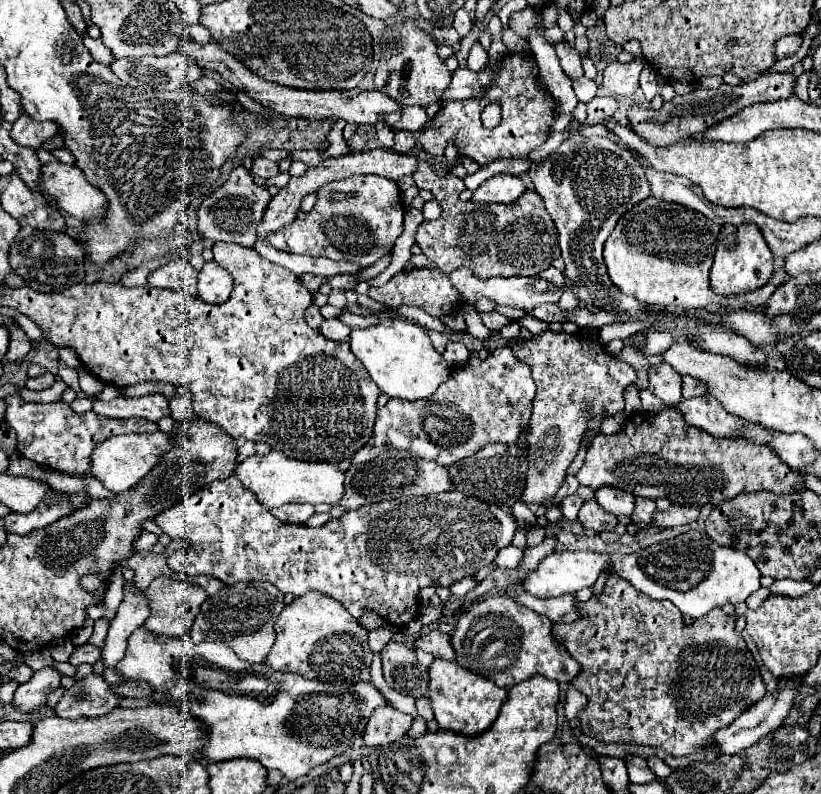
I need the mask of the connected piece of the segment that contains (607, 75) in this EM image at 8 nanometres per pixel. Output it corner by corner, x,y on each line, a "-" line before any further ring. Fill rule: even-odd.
634,59
630,63
610,63
602,75
602,87
620,97
632,95
638,89
638,77
644,63
644,59

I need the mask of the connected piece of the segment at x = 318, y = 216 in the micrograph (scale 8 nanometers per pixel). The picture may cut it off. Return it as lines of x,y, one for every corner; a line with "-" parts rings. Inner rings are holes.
356,175
350,179
334,181
324,185
317,196
316,205
306,219
294,221
284,229
278,229
266,237
266,241
286,253
294,255
312,255
328,257
334,261
350,261
362,267
374,265
380,257
388,255
394,247
396,237
402,233
404,207
400,189
392,179
374,177
374,175
-
332,193
352,193
354,199
334,201

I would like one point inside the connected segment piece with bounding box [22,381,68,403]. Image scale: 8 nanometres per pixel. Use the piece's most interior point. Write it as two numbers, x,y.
52,394

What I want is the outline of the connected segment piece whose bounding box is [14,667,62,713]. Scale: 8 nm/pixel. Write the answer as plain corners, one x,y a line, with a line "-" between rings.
44,667
44,669
34,671
32,679
28,683
22,683
16,689
14,693
16,707
24,713
30,713
30,711
36,711
40,705
46,705
46,695
62,687
60,679
62,675
54,671
54,667

